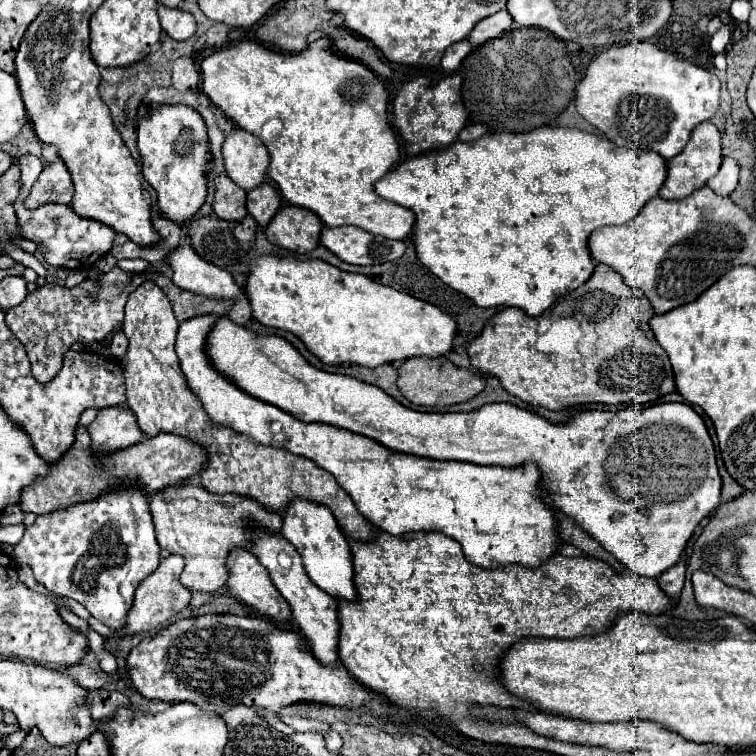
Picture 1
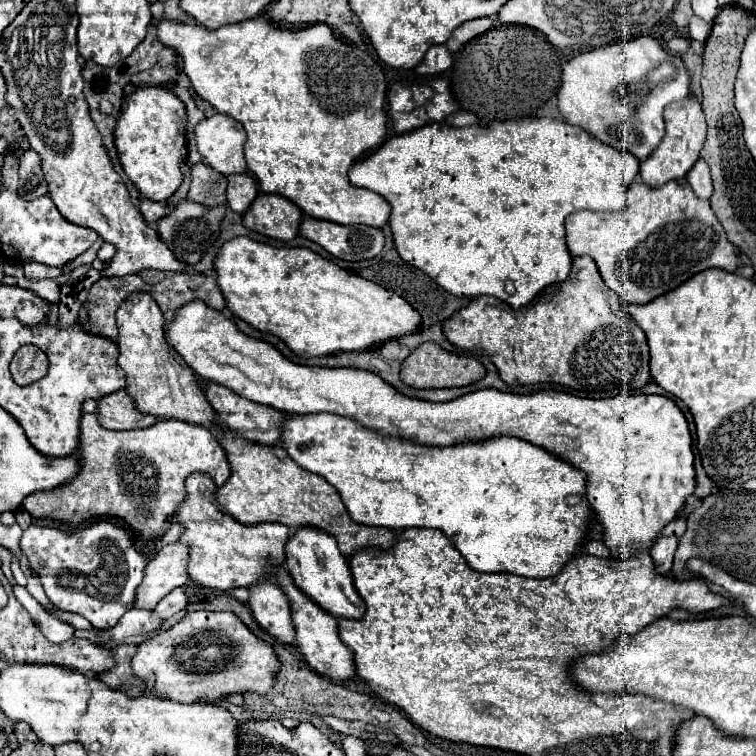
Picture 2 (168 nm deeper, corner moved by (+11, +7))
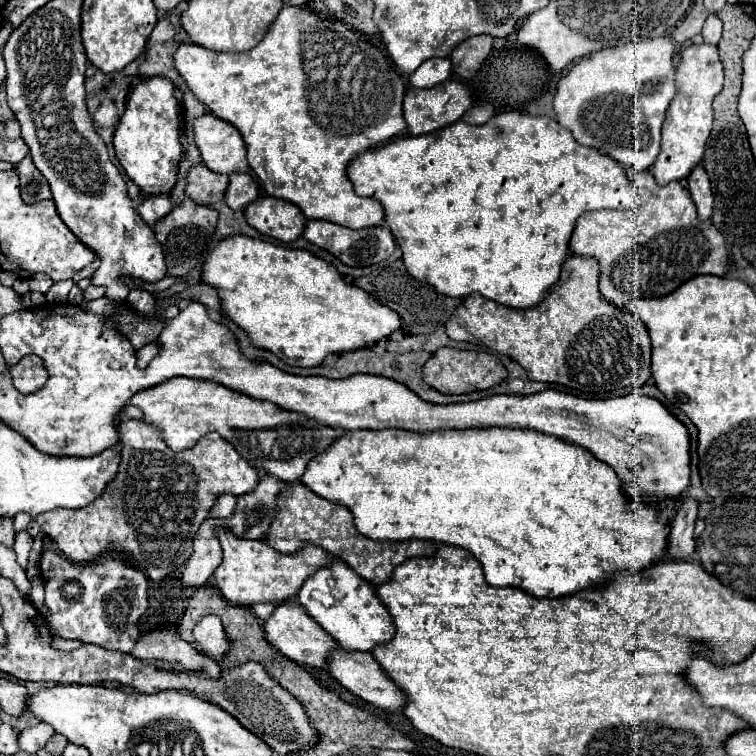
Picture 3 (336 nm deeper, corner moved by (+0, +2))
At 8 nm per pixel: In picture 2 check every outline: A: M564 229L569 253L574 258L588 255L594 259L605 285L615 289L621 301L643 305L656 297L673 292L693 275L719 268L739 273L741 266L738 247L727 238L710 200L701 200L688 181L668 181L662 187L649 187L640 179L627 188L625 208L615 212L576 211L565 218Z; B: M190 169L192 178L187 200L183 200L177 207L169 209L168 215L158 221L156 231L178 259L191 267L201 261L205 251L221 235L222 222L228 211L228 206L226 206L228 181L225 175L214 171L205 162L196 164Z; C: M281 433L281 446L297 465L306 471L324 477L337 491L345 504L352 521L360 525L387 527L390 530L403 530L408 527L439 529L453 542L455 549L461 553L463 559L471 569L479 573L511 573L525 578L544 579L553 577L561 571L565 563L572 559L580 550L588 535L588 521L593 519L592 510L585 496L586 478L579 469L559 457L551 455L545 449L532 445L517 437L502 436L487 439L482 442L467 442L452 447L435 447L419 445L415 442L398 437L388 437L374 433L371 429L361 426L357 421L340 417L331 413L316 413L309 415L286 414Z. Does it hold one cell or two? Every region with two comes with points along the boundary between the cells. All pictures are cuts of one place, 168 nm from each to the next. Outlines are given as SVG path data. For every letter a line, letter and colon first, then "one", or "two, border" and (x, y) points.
A: one
B: two, border (187, 200), (210, 207), (217, 204), (225, 204)
C: one

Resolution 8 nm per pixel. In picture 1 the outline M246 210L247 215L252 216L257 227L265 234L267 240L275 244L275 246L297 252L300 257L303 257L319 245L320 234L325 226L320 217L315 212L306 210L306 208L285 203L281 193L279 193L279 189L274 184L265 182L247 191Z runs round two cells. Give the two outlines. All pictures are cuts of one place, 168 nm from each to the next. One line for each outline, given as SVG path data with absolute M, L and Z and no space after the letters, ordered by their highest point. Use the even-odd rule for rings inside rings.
M266 182L246 194L247 215L252 216L260 230L269 224L284 203L276 185Z
M284 203L261 232L275 246L303 257L319 245L324 226L315 212Z

